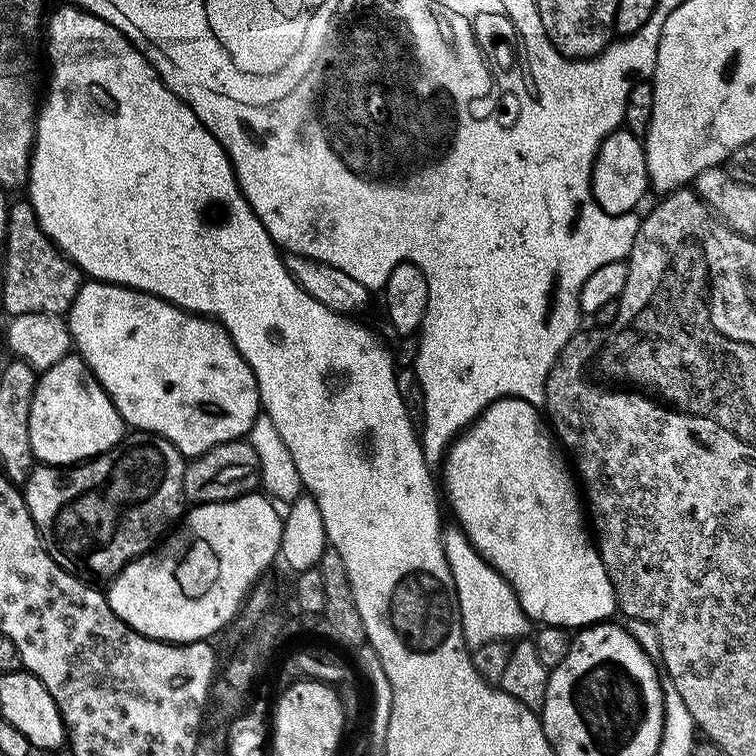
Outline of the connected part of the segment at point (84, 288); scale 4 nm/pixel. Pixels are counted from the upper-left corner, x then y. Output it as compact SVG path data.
M89 279L87 282L81 283L72 307L66 313L66 319L74 341L75 351L88 363L89 370L96 375L96 381L102 385L108 397L114 402L114 406L123 418L125 425L132 430L152 432L155 436L166 438L185 458L200 456L206 450L210 450L222 442L247 437L257 416L261 415L260 391L258 390L258 382L254 378L254 370L250 370L246 358L242 358L242 354L234 346L227 330L207 316L185 312L183 308L174 306L162 298L127 288L121 284L107 284L101 280Z

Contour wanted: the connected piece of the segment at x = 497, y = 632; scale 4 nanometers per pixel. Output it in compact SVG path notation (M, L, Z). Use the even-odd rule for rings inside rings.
M445 527L444 553L450 566L450 574L456 587L456 601L460 607L460 621L464 631L464 640L473 649L481 648L486 642L495 640L515 641L529 635L530 621L522 610L516 592L506 582L506 578L498 570L494 570L478 554L478 550L468 541L468 535L459 527Z

